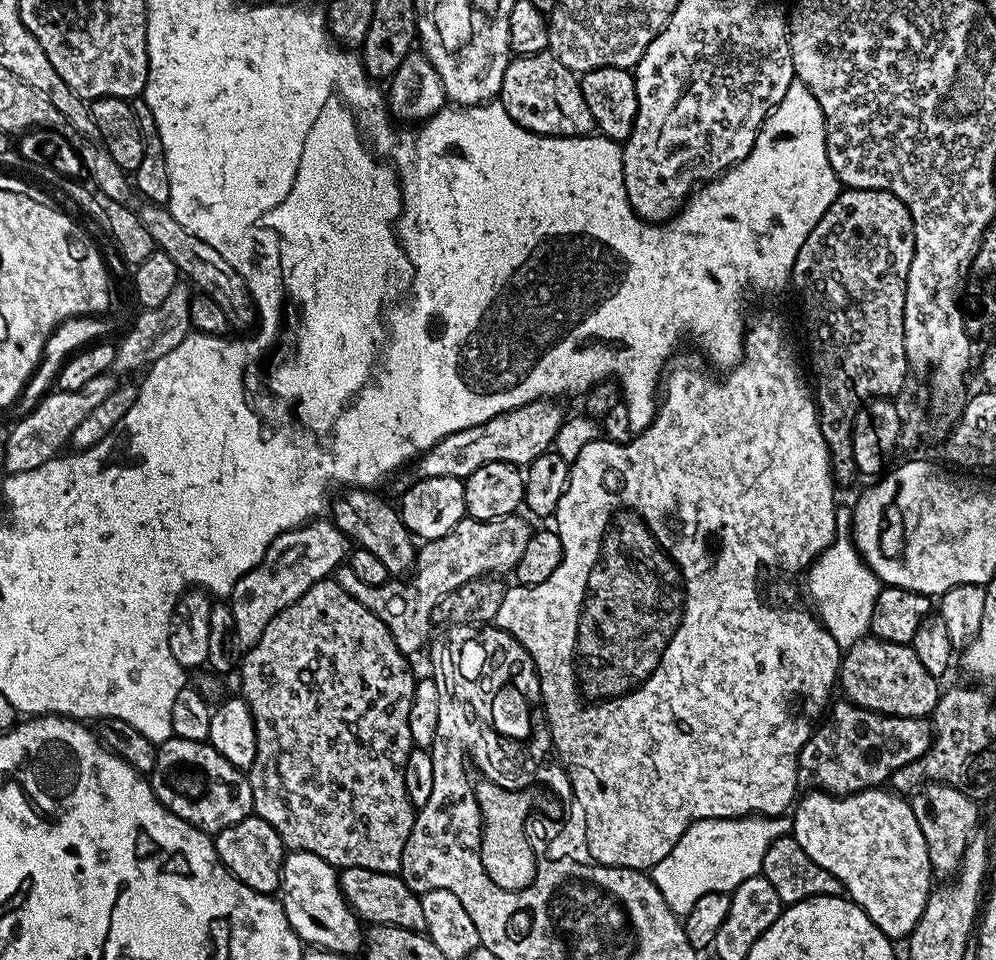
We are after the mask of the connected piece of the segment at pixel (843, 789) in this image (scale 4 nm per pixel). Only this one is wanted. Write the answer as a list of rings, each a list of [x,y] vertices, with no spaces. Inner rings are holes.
[[[840,698],[835,704],[836,701],[800,751],[796,783],[805,789],[830,792],[833,796],[849,796],[883,785],[883,780],[891,776],[893,779],[902,766],[922,758],[922,754],[926,754],[932,745],[934,733],[927,719],[918,716],[884,716],[852,704],[846,698]]]

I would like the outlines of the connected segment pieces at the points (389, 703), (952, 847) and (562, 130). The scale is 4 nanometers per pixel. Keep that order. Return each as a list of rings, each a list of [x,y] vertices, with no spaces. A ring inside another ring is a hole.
[[[335,579],[319,580],[314,586],[310,586],[310,590],[306,590],[306,594],[302,594],[302,598],[298,598],[298,602],[294,602],[290,606],[286,606],[286,610],[278,613],[273,620],[268,623],[266,630],[262,630],[262,638],[258,638],[255,646],[247,649],[243,653],[244,661],[239,661],[238,672],[240,668],[240,688],[242,691],[242,699],[248,704],[248,709],[252,715],[254,722],[254,730],[256,731],[256,753],[254,754],[254,762],[251,768],[247,769],[246,775],[250,782],[250,790],[252,791],[252,812],[261,816],[266,822],[270,822],[270,826],[274,826],[274,830],[282,838],[285,849],[295,850],[298,852],[309,852],[310,854],[318,854],[318,858],[322,858],[326,863],[341,868],[365,868],[366,870],[374,870],[375,872],[394,872],[399,873],[400,863],[402,862],[402,850],[406,846],[406,838],[410,834],[410,830],[416,821],[416,812],[414,805],[408,801],[406,794],[406,782],[404,781],[404,767],[406,766],[406,758],[411,754],[414,747],[410,738],[410,702],[414,698],[414,690],[416,689],[417,677],[412,676],[412,672],[408,669],[410,664],[409,657],[404,656],[398,650],[398,646],[394,646],[394,638],[390,634],[390,630],[386,630],[386,626],[378,617],[370,610],[366,610],[366,606],[362,606],[362,602],[358,602],[346,591],[341,584],[336,583]]]
[[[929,782],[911,793],[910,803],[918,826],[922,826],[922,838],[926,838],[933,873],[937,877],[944,876],[940,878],[951,877],[960,868],[966,846],[977,831],[976,823],[980,820],[977,801],[949,784]]]
[[[549,51],[509,59],[506,74],[502,74],[498,103],[518,126],[540,136],[587,136],[596,128],[590,106],[582,98],[577,73],[562,66]]]

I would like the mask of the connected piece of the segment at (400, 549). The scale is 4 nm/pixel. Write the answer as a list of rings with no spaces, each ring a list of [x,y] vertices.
[[[349,487],[341,492],[344,492],[341,496],[333,495],[330,500],[332,523],[348,537],[349,541],[370,550],[370,554],[374,554],[374,558],[379,558],[382,566],[386,566],[388,573],[411,573],[416,563],[418,544],[401,520],[397,505],[395,503],[387,504],[376,490]]]

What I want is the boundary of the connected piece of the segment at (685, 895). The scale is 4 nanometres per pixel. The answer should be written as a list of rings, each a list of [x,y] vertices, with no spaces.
[[[739,816],[733,820],[696,820],[684,833],[682,838],[650,869],[653,882],[658,886],[666,906],[677,916],[684,917],[702,898],[702,894],[715,892],[731,893],[746,878],[754,878],[762,873],[762,862],[766,850],[778,838],[789,835],[790,820],[782,816]]]

